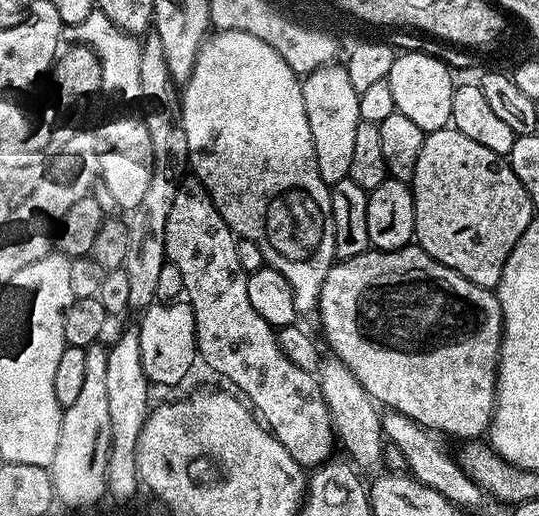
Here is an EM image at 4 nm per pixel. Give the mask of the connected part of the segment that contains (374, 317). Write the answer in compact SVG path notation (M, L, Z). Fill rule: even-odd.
M418 244L402 246L400 250L376 250L369 248L364 254L336 261L329 268L325 282L321 284L321 296L317 307L317 319L323 325L323 334L331 345L330 353L340 358L357 376L359 383L369 392L380 407L396 410L409 416L426 430L433 430L440 435L452 434L458 440L479 440L488 433L491 417L495 415L495 375L499 368L499 346L503 343L503 309L495 290L487 290L484 286L473 284L473 280L465 280L461 272L453 272L453 268L445 268L433 256L429 256Z

